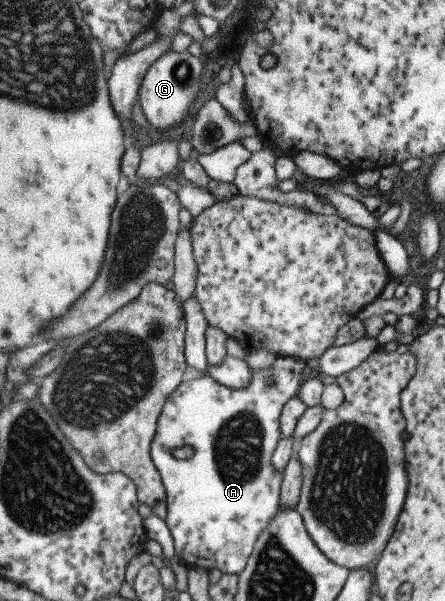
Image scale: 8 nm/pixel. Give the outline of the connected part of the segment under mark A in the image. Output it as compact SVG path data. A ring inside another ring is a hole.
M275 356L274 361L266 370L250 369L250 380L246 386L239 389L231 389L221 385L207 374L197 375L192 369L188 369L182 377L179 385L167 396L162 403L159 417L155 424L155 431L150 443L150 458L159 473L161 483L164 487L164 502L166 503L165 525L169 530L172 542L174 543L174 555L181 559L187 568L200 567L203 569L219 569L221 573L238 574L243 571L248 557L252 552L255 540L258 535L267 527L271 518L276 514L278 509L278 493L283 474L278 472L270 462L272 451L275 449L279 441L280 429L278 426L278 415L280 414L283 404L292 397L297 395L299 386L306 377L301 375L301 371L305 369L306 363L303 360L291 356ZM182 448L190 448L191 454L182 453Z

